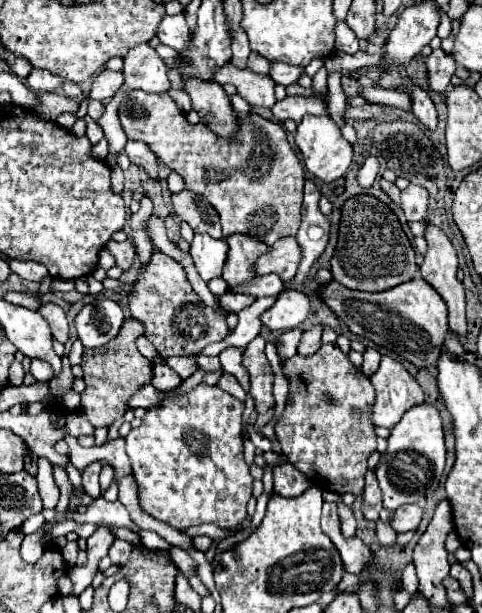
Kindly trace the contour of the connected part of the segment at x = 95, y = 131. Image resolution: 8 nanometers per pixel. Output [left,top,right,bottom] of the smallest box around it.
[84,115,104,145]

